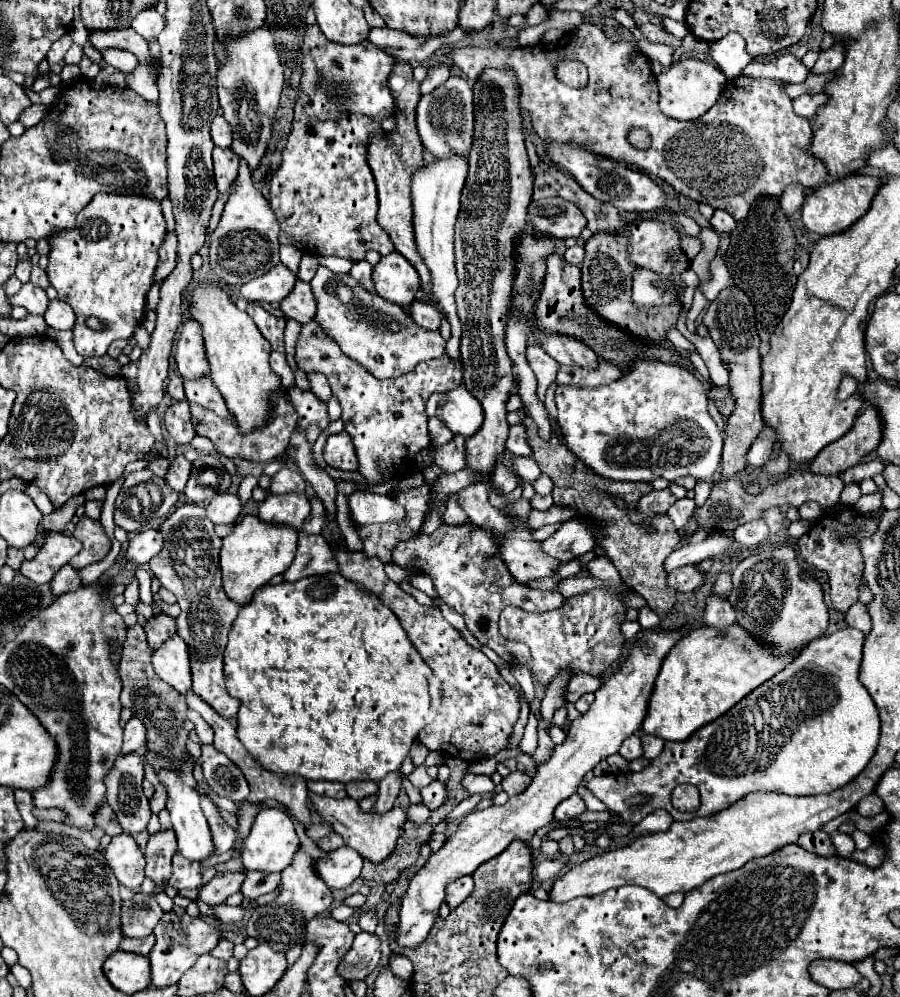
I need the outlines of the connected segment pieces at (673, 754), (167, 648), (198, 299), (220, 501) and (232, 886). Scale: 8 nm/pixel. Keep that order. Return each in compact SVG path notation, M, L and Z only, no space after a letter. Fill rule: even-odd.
M852 627L840 629L832 635L824 635L822 639L814 639L800 651L792 665L774 675L768 683L760 685L756 691L752 691L752 695L746 695L728 713L700 727L686 741L666 741L664 751L656 759L652 759L650 765L640 773L610 773L594 777L588 783L590 793L600 799L610 811L622 815L628 823L640 823L648 813L656 809L668 811L674 819L692 819L692 813L680 813L672 807L670 795L676 785L698 787L700 807L698 811L694 811L694 817L706 817L708 813L712 815L724 811L744 795L756 791L776 791L800 797L832 793L844 787L868 765L876 751L880 735L878 709L874 707L874 701L864 685L858 681L862 643L864 633ZM634 795L646 795L648 801L638 809L632 809L628 805L628 799L632 799Z
M174 635L168 639L154 655L152 655L152 667L156 675L172 685L180 695L186 695L192 689L190 679L190 663L188 663L188 649L184 647L182 639Z
M202 281L190 291L190 317L200 323L210 379L226 399L230 413L236 417L240 431L260 427L268 419L268 397L280 389L280 379L268 365L268 341L262 339L256 323L246 311L240 311L228 293L216 283Z
M220 493L208 503L206 517L214 525L232 525L240 517L240 511L242 511L242 503L240 503L238 495Z
M222 873L218 877L214 877L212 881L208 881L206 885L202 885L202 889L198 891L198 897L194 901L202 901L210 907L220 905L226 901L228 895L240 891L240 885L244 881L244 875L238 873Z

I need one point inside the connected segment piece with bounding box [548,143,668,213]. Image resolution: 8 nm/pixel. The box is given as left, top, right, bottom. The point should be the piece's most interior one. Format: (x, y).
(628, 190)

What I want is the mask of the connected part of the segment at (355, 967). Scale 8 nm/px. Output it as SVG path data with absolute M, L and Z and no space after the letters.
M358 933L354 937L352 947L342 957L338 965L338 973L344 981L352 979L366 979L376 967L380 959L380 941L376 935L370 933Z

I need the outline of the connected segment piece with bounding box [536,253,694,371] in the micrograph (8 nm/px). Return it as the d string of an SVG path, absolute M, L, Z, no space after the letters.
M554 253L546 257L546 275L542 281L540 297L536 301L536 317L540 319L540 323L544 323L544 327L548 327L548 331L566 333L576 339L584 339L592 347L592 351L596 351L600 357L604 357L608 361L632 361L636 357L644 357L644 359L656 357L662 363L672 363L672 365L688 367L690 371L694 371L690 361L682 359L676 349L670 349L664 345L644 345L638 339L632 339L630 335L616 331L616 327L608 327L608 323L602 323L602 327L600 327L600 321L596 321L596 315L592 315L584 307L584 299L580 295L580 269L572 267L568 263L564 269L564 259Z

